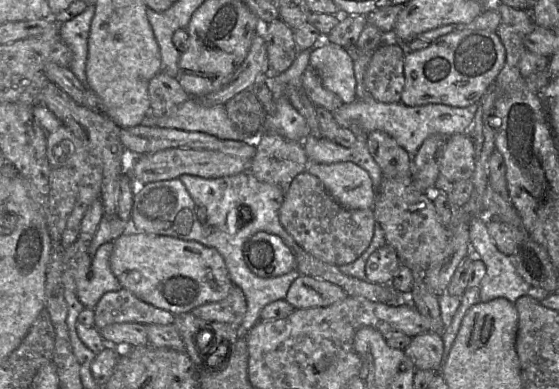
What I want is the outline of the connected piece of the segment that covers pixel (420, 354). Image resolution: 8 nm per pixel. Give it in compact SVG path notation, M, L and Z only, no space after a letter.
M426 332L412 337L405 354L412 360L416 370L440 371L444 363L442 335Z

